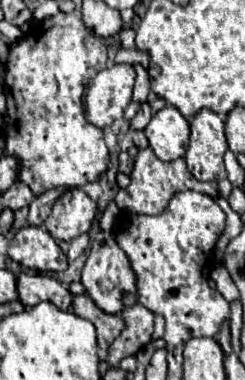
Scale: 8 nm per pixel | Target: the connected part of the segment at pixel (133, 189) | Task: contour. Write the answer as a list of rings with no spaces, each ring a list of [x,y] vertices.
[[[147,147],[147,149],[141,149],[135,157],[135,163],[133,163],[133,171],[131,171],[131,183],[127,189],[119,189],[119,193],[115,195],[115,203],[119,209],[127,211],[127,213],[139,213],[139,215],[159,215],[163,213],[163,209],[167,207],[169,199],[183,191],[183,189],[189,189],[189,179],[191,179],[191,173],[185,165],[183,159],[175,159],[171,163],[163,163],[155,157],[153,149]]]

